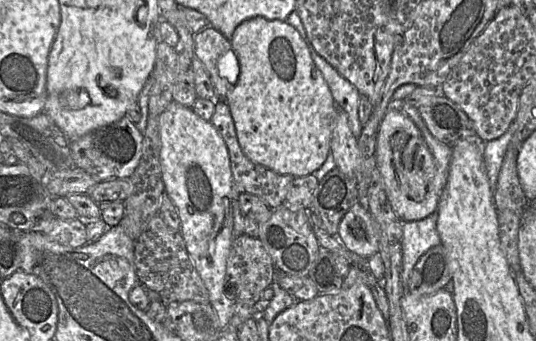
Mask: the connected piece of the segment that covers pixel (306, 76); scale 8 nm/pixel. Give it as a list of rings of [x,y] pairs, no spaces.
[[[256,17],[240,23],[234,31],[230,44],[237,56],[240,72],[237,83],[233,85],[233,88],[228,93],[225,101],[230,108],[242,152],[252,162],[262,165],[281,175],[291,175],[296,178],[304,177],[317,171],[323,165],[330,153],[332,132],[336,125],[337,105],[327,83],[311,57],[307,44],[301,38],[298,31],[286,21],[266,20],[262,17]]]

